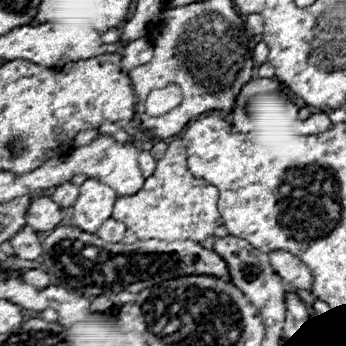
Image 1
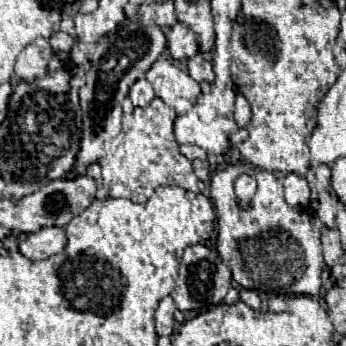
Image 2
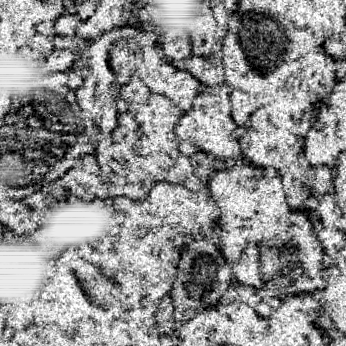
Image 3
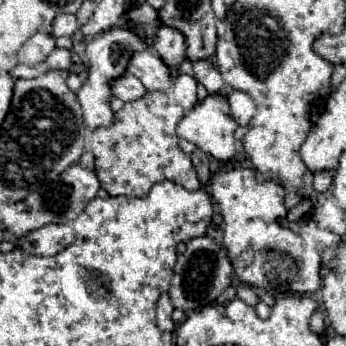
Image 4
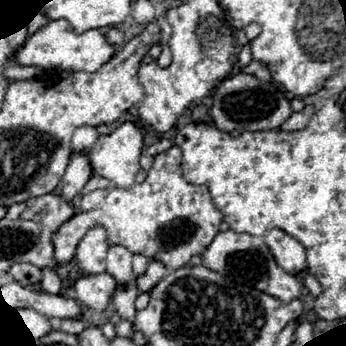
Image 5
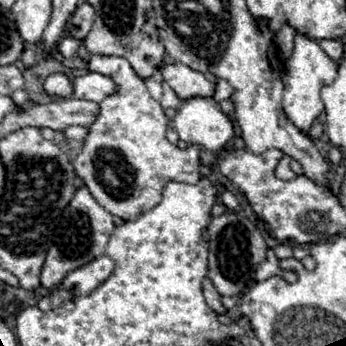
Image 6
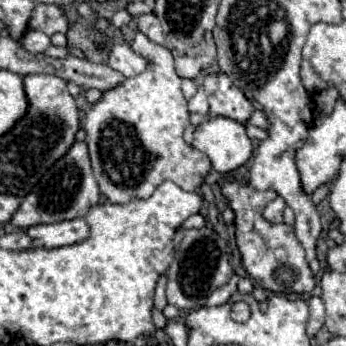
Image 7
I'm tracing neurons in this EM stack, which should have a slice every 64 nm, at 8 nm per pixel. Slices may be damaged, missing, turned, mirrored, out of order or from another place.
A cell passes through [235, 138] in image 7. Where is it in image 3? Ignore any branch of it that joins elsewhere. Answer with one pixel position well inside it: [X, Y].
[209, 126]

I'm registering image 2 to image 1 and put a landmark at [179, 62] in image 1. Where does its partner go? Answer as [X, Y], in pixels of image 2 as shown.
[273, 222]

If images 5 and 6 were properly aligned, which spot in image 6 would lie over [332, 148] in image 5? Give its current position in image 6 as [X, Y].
[185, 333]

